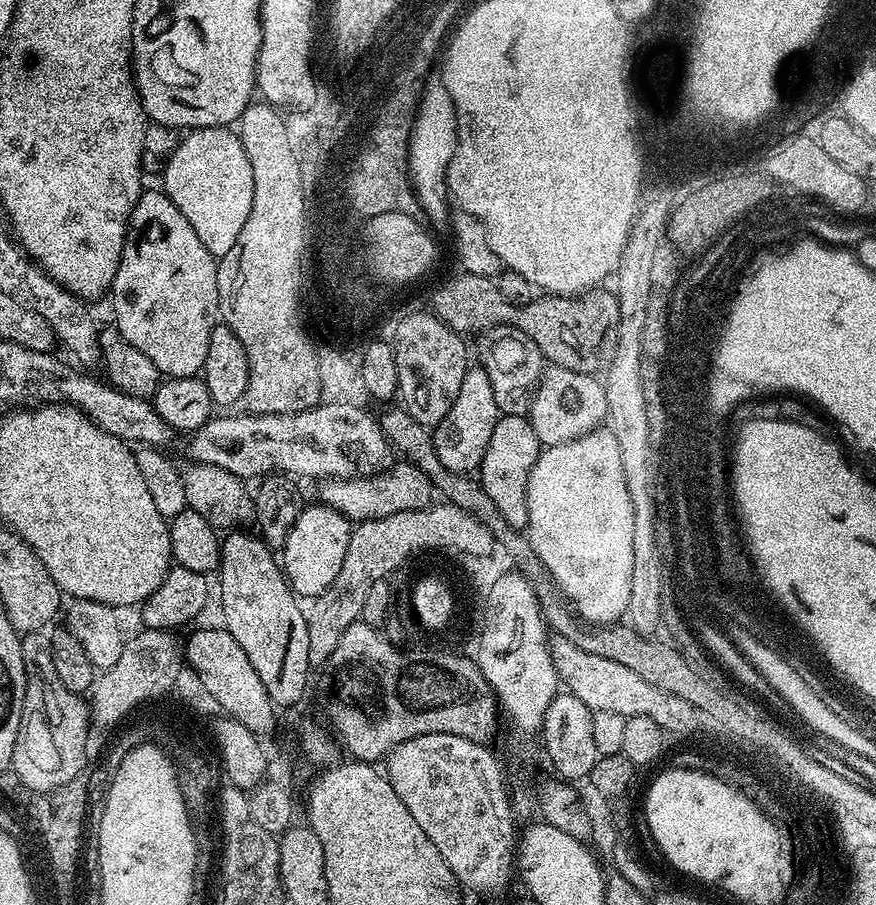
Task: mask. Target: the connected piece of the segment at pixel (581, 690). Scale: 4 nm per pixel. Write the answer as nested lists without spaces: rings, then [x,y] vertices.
[[[553,635],[549,639],[549,652],[559,681],[592,711],[611,710],[616,714],[629,716],[651,716],[665,712],[672,725],[677,720],[671,713],[683,712],[683,705],[677,703],[668,692],[660,691],[656,685],[646,682],[641,675],[634,673],[628,666],[601,658],[574,646],[568,639]]]

